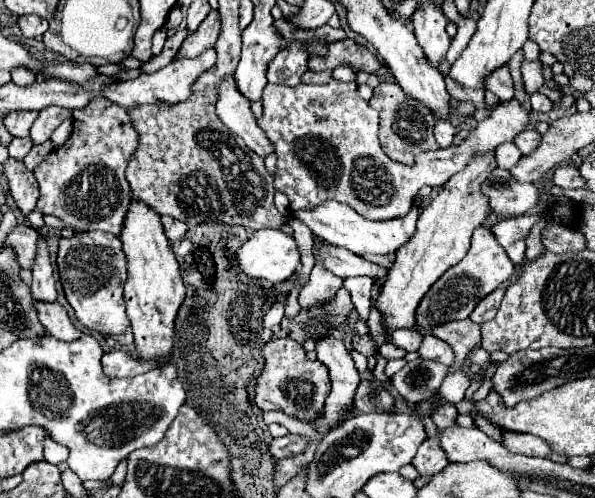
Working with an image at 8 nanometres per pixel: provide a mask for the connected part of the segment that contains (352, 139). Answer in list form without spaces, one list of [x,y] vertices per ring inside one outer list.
[[[330,80],[328,84],[314,86],[314,84],[300,84],[300,86],[280,86],[268,84],[262,94],[262,118],[258,118],[258,126],[268,134],[268,140],[276,152],[276,172],[274,172],[274,188],[288,196],[292,210],[312,208],[324,200],[338,200],[348,204],[360,216],[368,220],[392,220],[404,218],[410,208],[412,200],[422,186],[442,186],[452,174],[460,172],[474,152],[488,152],[500,146],[506,140],[514,140],[518,132],[526,128],[530,120],[530,112],[526,112],[516,100],[504,102],[492,110],[486,120],[478,122],[478,128],[460,144],[450,148],[440,148],[434,152],[420,152],[412,166],[402,166],[390,160],[378,144],[378,114],[356,94],[356,84],[346,84],[338,80]]]

